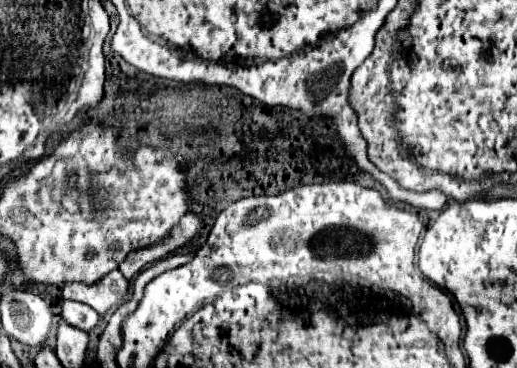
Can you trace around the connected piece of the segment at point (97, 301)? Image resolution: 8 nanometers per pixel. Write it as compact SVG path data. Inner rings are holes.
M118 269L106 273L106 277L102 277L94 285L66 283L62 287L64 299L74 299L74 301L86 303L92 309L96 309L100 315L104 315L108 309L120 305L122 299L126 297L126 291L128 291L128 281Z

